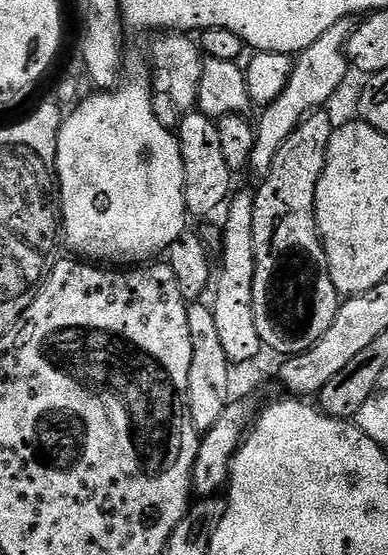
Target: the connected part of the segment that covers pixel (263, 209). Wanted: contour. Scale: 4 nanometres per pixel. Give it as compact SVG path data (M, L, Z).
M329 111L310 113L294 133L280 146L280 154L272 162L268 174L261 177L258 192L253 193L252 234L256 246L256 278L252 286L252 310L256 314L256 334L260 334L263 349L279 352L279 357L289 358L308 351L324 334L338 313L340 297L328 274L328 258L318 235L318 223L314 217L316 186L326 165L328 142L336 127L330 121Z

